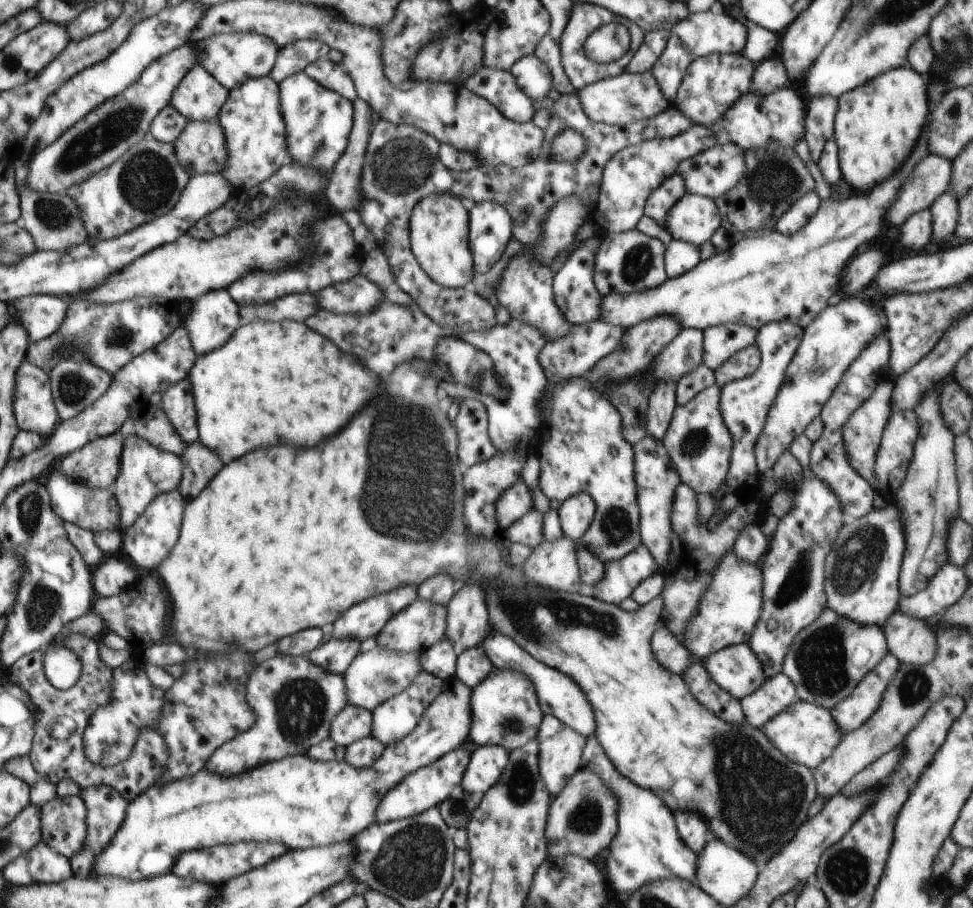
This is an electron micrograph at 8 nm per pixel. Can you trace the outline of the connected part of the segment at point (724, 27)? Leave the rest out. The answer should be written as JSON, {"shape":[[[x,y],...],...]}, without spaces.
{"shape":[[[716,1],[710,10],[691,12],[670,31],[666,48],[651,70],[651,74],[654,75],[669,102],[674,102],[677,88],[694,60],[711,54],[742,53],[744,44],[747,43],[745,24],[725,12],[719,1]]]}

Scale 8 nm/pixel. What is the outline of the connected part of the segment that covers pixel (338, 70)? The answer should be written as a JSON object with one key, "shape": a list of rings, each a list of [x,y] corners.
{"shape":[[[316,60],[303,70],[312,80],[316,80],[318,84],[338,92],[340,96],[354,100],[356,98],[356,90],[354,84],[350,80],[348,73],[338,63],[330,60]]]}

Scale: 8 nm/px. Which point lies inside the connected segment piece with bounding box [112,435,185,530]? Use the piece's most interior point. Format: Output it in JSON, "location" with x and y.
{"location":[147,471]}

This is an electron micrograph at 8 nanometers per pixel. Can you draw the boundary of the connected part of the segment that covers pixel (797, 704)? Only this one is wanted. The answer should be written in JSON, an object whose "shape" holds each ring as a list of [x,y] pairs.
{"shape":[[[794,701],[786,710],[778,713],[762,728],[770,742],[792,762],[815,769],[826,760],[834,749],[841,743],[843,732],[832,716],[831,709],[827,709],[806,701]]]}

